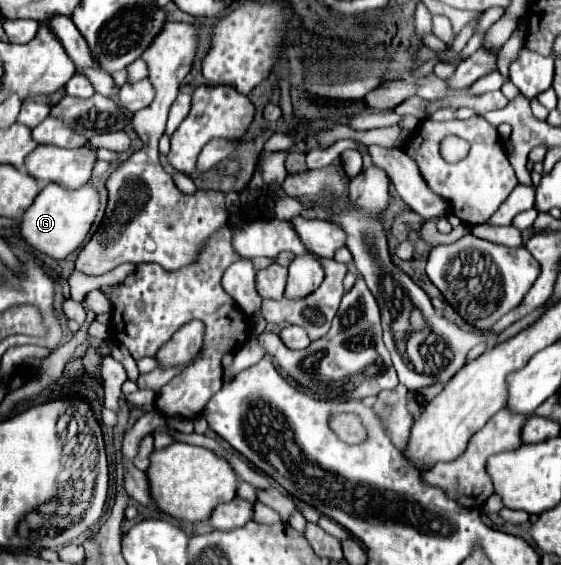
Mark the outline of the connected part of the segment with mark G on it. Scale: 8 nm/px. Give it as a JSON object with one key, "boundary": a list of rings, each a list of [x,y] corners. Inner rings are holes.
{"boundary":[[[45,184],[37,194],[37,200],[25,210],[21,218],[21,238],[35,250],[49,258],[61,260],[81,246],[99,208],[99,194],[93,184],[85,184],[77,190],[67,190],[59,184]]]}

